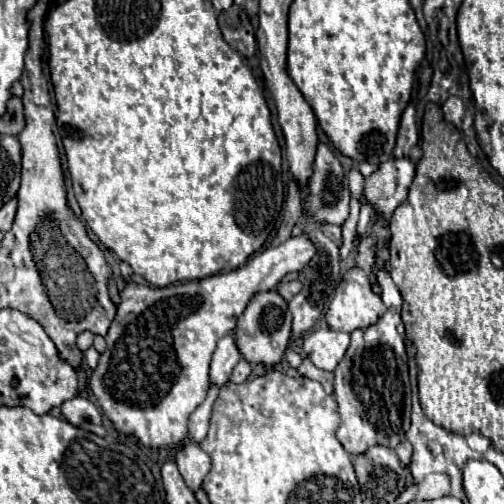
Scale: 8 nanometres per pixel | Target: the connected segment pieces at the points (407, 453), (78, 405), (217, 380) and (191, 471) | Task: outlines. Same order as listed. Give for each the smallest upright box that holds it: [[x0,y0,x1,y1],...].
[[394,440,412,466],[62,396,102,426],[210,334,242,386],[176,440,212,490]]

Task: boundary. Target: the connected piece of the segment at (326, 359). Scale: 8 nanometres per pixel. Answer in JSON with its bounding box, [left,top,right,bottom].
[304,324,350,372]

